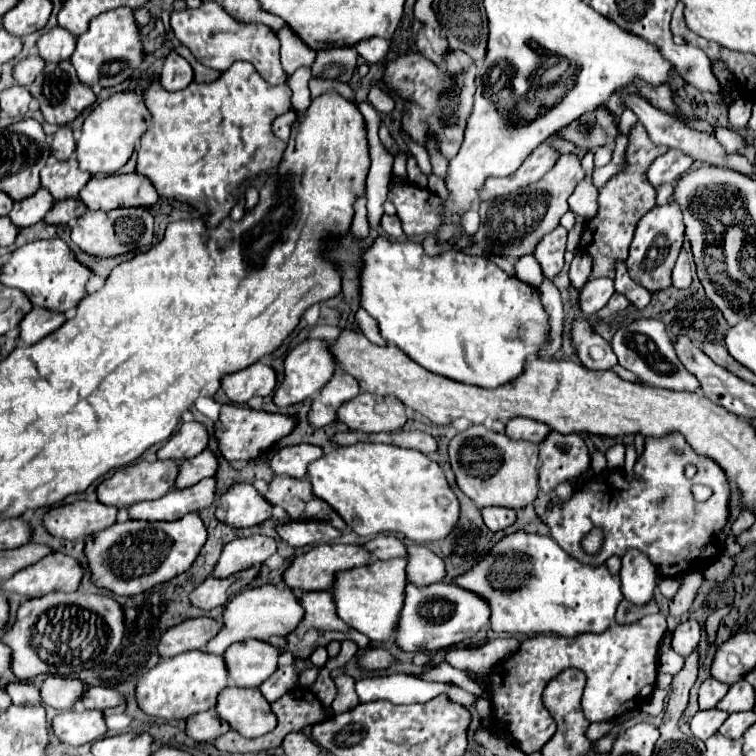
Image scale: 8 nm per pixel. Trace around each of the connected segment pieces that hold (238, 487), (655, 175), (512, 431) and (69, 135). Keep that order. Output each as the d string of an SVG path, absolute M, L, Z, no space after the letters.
M234 484L220 498L216 518L236 528L248 528L272 518L272 506L252 484Z
M668 150L666 154L658 156L646 170L646 180L652 186L662 186L662 184L672 184L678 180L688 168L694 164L690 156L686 156L680 150Z
M512 418L512 422L506 424L506 434L514 440L528 440L534 444L542 444L542 438L546 438L546 434L550 434L550 428L536 420Z
M60 126L54 134L54 142L52 142L52 156L56 156L58 160L68 160L76 150L76 140L74 140L74 132L70 126Z

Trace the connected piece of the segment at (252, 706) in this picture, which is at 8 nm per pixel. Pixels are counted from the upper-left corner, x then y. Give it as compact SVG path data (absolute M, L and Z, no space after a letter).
M226 686L218 694L216 712L232 726L232 730L240 732L246 738L268 734L278 724L270 704L258 688Z

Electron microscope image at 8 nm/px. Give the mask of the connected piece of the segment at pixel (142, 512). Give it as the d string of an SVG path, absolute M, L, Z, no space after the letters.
M206 478L186 490L170 490L166 496L130 506L130 518L136 520L178 520L188 512L198 512L214 502L216 480Z

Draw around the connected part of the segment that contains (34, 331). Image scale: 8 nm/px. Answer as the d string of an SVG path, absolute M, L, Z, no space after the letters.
M34 306L20 324L20 340L24 344L36 344L66 322L64 314L50 314L50 310L38 310Z

